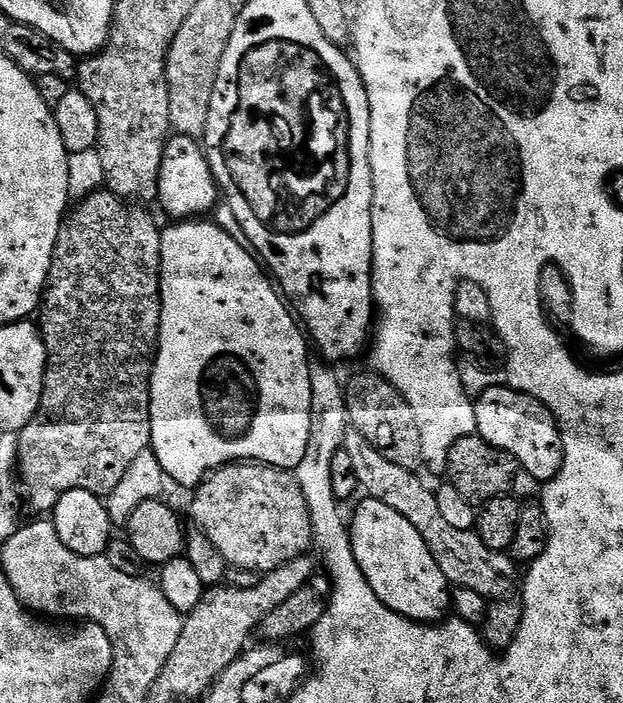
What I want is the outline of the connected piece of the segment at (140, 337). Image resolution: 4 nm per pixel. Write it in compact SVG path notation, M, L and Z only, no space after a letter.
M107 190L91 192L83 197L80 204L65 215L64 224L60 227L58 242L54 246L52 265L48 275L48 284L38 309L38 327L40 336L46 346L48 365L44 371L44 385L40 409L36 417L29 422L19 433L18 442L18 484L22 489L23 499L36 514L48 514L53 511L55 504L67 491L88 490L98 497L107 497L108 493L122 482L126 469L134 463L138 454L149 451L152 443L152 415L150 402L152 401L152 366L156 359L156 349L160 343L160 255L162 242L160 241L161 225L156 225L156 220L147 212L147 207L136 202L123 200Z

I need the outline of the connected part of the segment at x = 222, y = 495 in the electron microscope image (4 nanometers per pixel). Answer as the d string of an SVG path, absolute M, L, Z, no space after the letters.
M255 462L225 464L213 470L191 496L195 527L201 528L210 542L218 546L222 558L226 558L231 567L254 570L261 574L272 572L278 566L289 564L294 558L305 555L313 547L310 512L291 471Z

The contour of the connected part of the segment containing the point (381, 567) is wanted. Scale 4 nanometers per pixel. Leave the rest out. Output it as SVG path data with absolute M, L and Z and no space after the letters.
M364 498L364 501L356 508L356 513L350 516L350 531L352 534L352 549L354 550L354 558L358 558L358 566L362 566L362 574L366 574L366 582L370 582L370 590L372 595L378 598L378 602L382 606L386 606L390 612L405 616L411 620L415 620L418 624L435 624L443 621L450 612L450 585L442 574L442 570L438 566L438 562L434 562L434 554L430 554L430 550L426 546L426 542L422 542L422 534L418 534L418 530L414 530L414 526L410 526L410 522L406 522L406 518L402 518L402 514L398 514L398 510L390 510L390 506L386 506L386 502L378 502L371 498Z

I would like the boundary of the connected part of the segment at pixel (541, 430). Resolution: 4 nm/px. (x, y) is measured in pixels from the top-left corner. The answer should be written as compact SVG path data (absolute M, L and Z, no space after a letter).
M514 386L504 387L491 388L475 397L475 435L490 442L490 446L498 446L498 450L506 450L506 454L513 456L523 471L525 468L539 482L552 480L564 461L562 438L556 420L546 405L535 400L533 396L519 392Z

